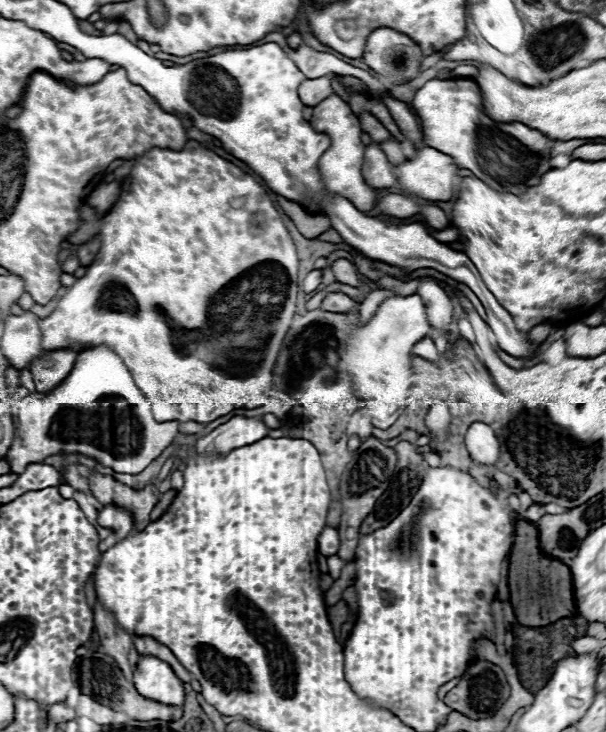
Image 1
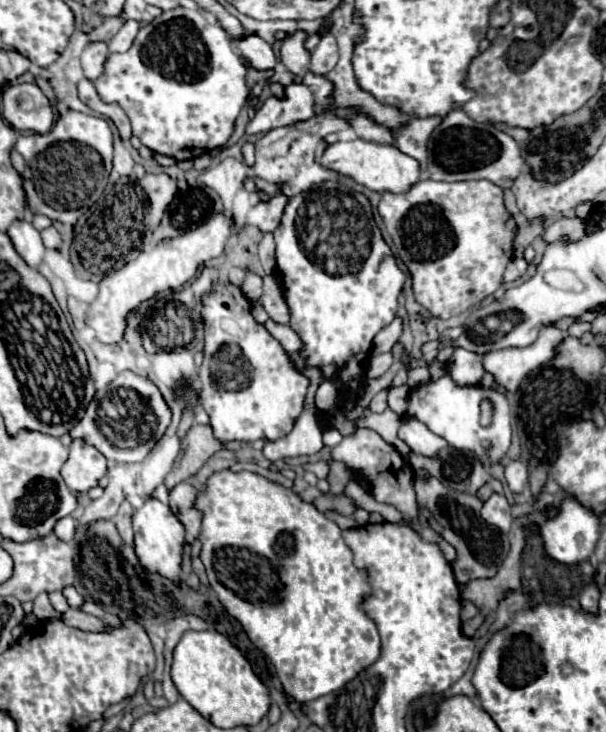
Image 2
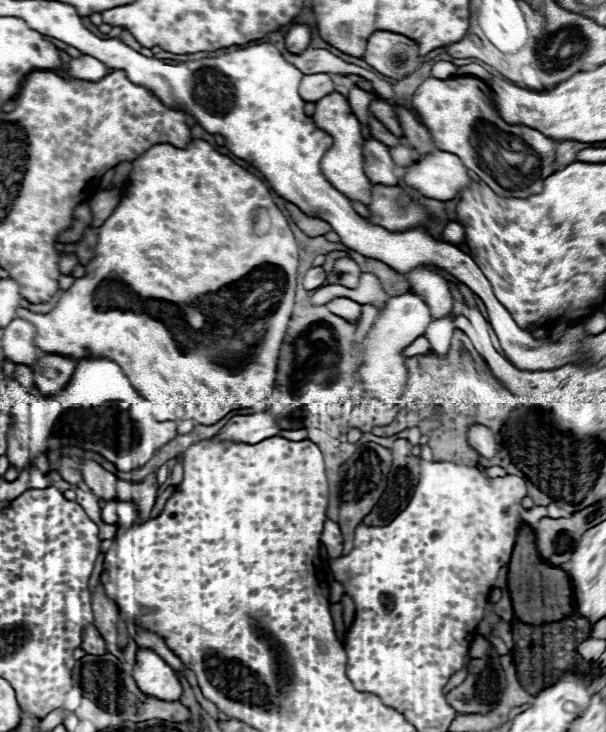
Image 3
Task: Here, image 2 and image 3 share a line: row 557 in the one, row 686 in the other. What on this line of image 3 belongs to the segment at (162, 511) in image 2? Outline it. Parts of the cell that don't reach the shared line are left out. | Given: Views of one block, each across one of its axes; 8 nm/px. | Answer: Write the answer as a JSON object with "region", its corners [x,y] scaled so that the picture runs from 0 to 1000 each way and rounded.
{"region":[[[228,888],[221,929],[234,945],[261,956],[297,956],[300,937],[290,918],[251,888]]]}

